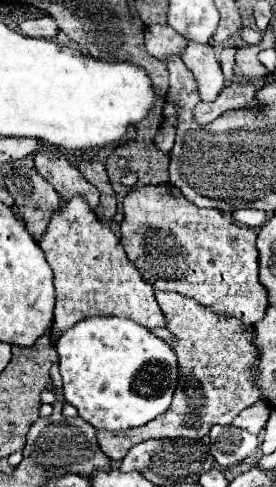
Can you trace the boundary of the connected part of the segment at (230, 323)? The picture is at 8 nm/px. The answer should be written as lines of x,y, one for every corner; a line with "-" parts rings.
156,291
156,301
168,319
168,329
176,335
176,345
172,349
176,349
178,355
178,389
166,417
150,421
150,425
142,425
142,429
98,429
98,445
108,457
122,459
132,445
148,439
204,439
212,425
230,425
240,411
260,399
260,391
252,383
252,371
256,369
258,359
258,351
252,347
252,327
246,327
232,317
218,317
212,309
198,305
194,299
180,293

